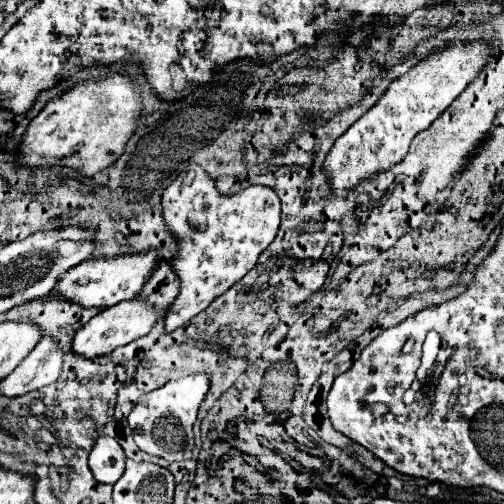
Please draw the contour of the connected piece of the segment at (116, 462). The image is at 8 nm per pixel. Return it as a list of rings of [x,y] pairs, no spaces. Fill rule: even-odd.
[[[106,435],[96,439],[88,457],[88,465],[94,477],[100,483],[110,483],[110,485],[114,485],[122,477],[124,461],[126,461],[126,455],[118,445],[118,441]]]

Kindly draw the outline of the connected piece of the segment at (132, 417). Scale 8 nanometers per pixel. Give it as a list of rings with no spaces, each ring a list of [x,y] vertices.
[[[196,373],[196,375],[186,375],[176,381],[168,381],[160,389],[154,389],[146,395],[140,397],[132,413],[128,415],[128,425],[134,433],[136,445],[152,455],[158,455],[166,461],[182,461],[188,459],[194,447],[194,435],[192,427],[196,421],[198,407],[208,393],[210,387],[210,377],[208,373]]]

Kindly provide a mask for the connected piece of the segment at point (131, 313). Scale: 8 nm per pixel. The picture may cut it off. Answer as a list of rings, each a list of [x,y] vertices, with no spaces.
[[[136,297],[132,301],[118,303],[108,309],[102,309],[94,319],[90,319],[82,329],[76,331],[76,337],[72,341],[72,349],[74,349],[74,353],[88,357],[88,359],[98,357],[98,355],[108,355],[116,347],[128,345],[130,341],[148,335],[152,331],[152,327],[156,325],[156,321],[166,315],[166,311],[168,309],[158,309],[158,307],[152,307],[150,303],[144,303],[144,299],[140,299],[140,297]]]

